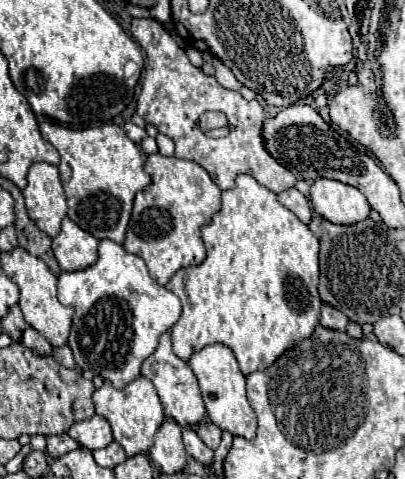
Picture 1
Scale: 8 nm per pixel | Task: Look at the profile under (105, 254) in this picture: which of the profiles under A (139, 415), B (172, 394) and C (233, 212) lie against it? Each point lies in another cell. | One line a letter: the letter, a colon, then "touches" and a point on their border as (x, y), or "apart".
A: touches (124, 387)
B: touches (153, 352)
C: touches (180, 302)

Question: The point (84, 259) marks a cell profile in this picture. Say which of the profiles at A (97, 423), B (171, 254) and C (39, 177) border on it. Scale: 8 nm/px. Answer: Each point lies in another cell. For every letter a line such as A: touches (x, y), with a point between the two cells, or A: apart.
A: apart
B: apart
C: touches (60, 227)

